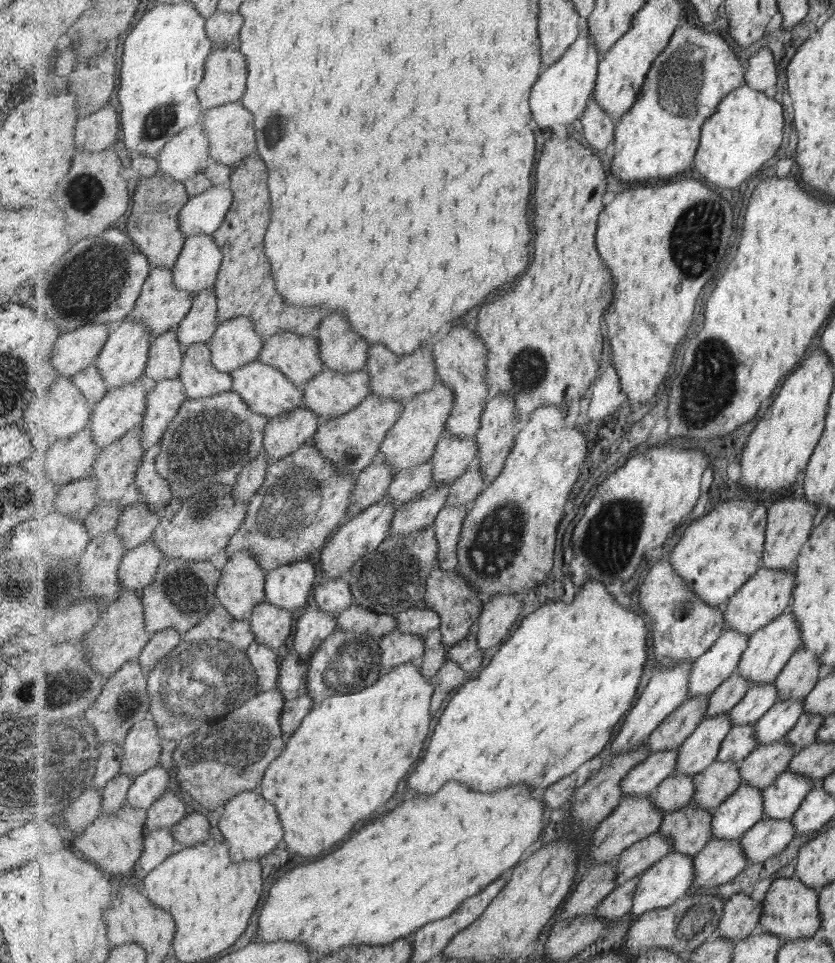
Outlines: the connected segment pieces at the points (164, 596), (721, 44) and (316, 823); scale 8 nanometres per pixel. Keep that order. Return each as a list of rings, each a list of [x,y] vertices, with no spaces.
[[[164,559],[154,581],[141,590],[147,632],[153,636],[159,631],[174,629],[179,635],[186,636],[220,603],[217,588],[221,577],[222,571],[209,560]]]
[[[687,19],[681,21],[681,25],[674,32],[674,36],[671,39],[670,45],[658,56],[654,65],[650,68],[650,72],[646,78],[646,84],[643,87],[642,94],[638,98],[638,101],[634,104],[633,108],[629,113],[623,115],[617,120],[617,128],[615,135],[615,151],[614,157],[612,158],[611,169],[613,176],[619,180],[619,182],[647,182],[647,180],[657,180],[657,178],[673,178],[681,172],[685,172],[687,168],[693,166],[695,162],[695,155],[700,146],[700,138],[702,137],[703,125],[710,120],[710,118],[717,112],[719,103],[727,96],[731,94],[735,89],[746,84],[746,71],[744,62],[739,60],[737,52],[731,48],[731,44],[719,34],[719,31],[712,31],[710,33],[707,30],[699,28],[688,22]]]
[[[418,661],[404,662],[389,672],[383,673],[383,675],[377,679],[377,682],[374,682],[371,686],[364,688],[362,691],[332,696],[322,700],[320,703],[316,703],[314,708],[311,709],[309,716],[303,719],[302,725],[287,738],[286,749],[270,764],[259,790],[263,788],[263,796],[265,796],[268,801],[271,800],[271,802],[277,806],[279,816],[283,818],[283,826],[285,826],[285,830],[287,830],[285,840],[287,840],[289,850],[299,852],[299,854],[303,854],[303,856],[319,856],[319,854],[323,854],[323,852],[331,852],[341,840],[347,838],[347,834],[357,826],[357,822],[361,822],[363,818],[369,818],[369,816],[371,816],[373,812],[377,812],[383,804],[387,804],[387,798],[391,798],[391,796],[395,794],[399,782],[409,776],[411,766],[421,760],[421,752],[423,752],[423,748],[425,748],[425,740],[429,738],[427,734],[431,732],[431,705],[435,687],[430,679],[422,673],[420,665]]]

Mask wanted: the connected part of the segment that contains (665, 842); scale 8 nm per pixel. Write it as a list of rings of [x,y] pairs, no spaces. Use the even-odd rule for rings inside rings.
[[[659,832],[635,843],[617,859],[617,885],[629,883],[631,879],[643,875],[674,850],[673,841],[669,841],[667,836],[663,839]]]

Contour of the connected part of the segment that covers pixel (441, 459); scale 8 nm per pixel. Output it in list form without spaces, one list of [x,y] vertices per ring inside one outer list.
[[[445,434],[438,442],[434,462],[433,486],[452,486],[463,476],[480,456],[480,446],[475,437],[461,439]]]

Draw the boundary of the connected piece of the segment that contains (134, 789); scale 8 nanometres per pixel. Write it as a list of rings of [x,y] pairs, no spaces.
[[[161,765],[154,766],[134,779],[128,792],[127,803],[137,808],[149,809],[155,801],[165,795],[169,782],[171,782],[169,770]]]

